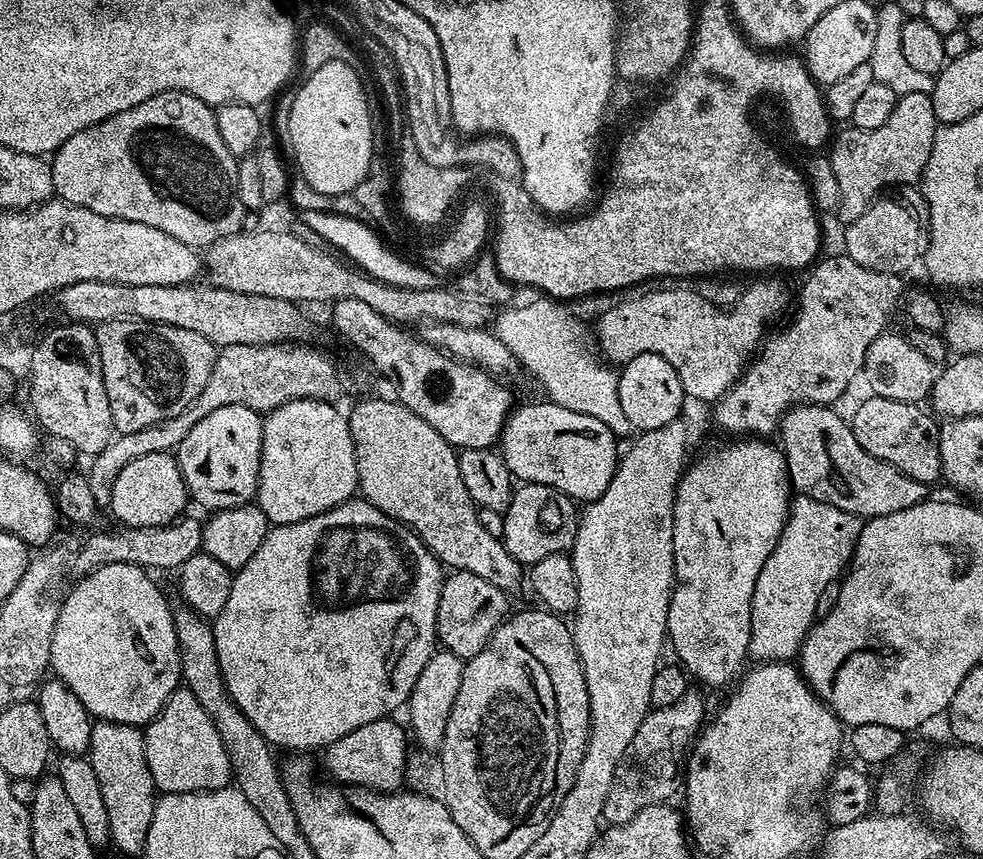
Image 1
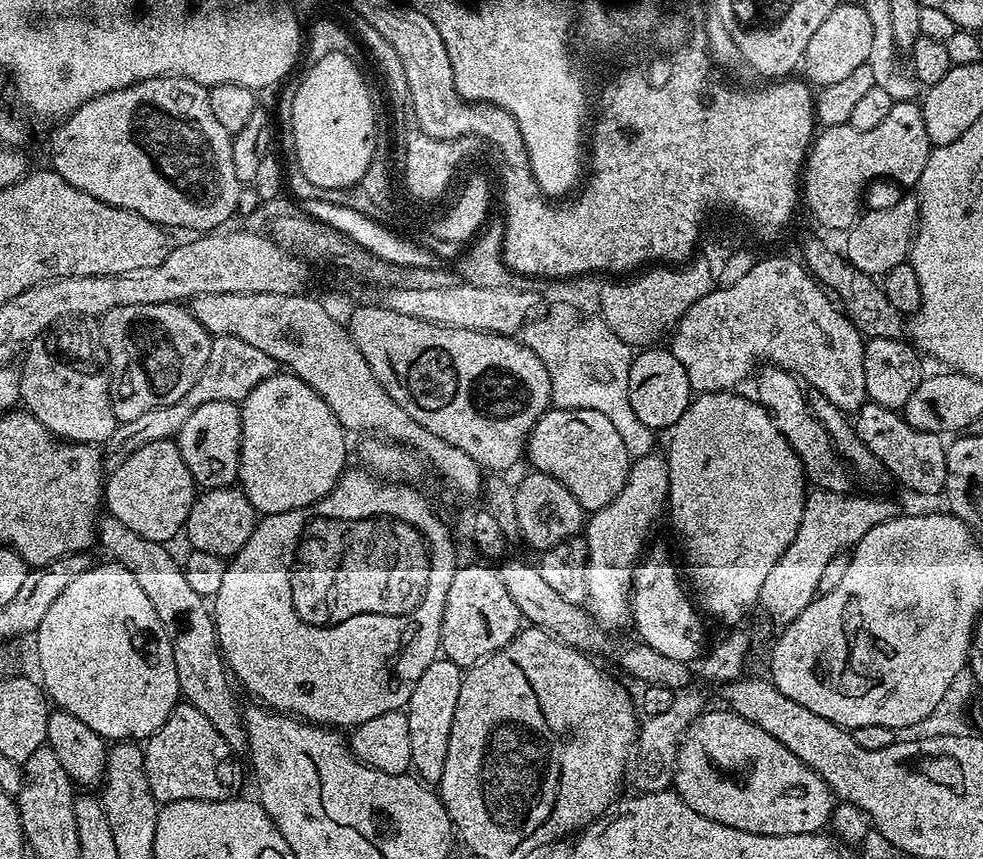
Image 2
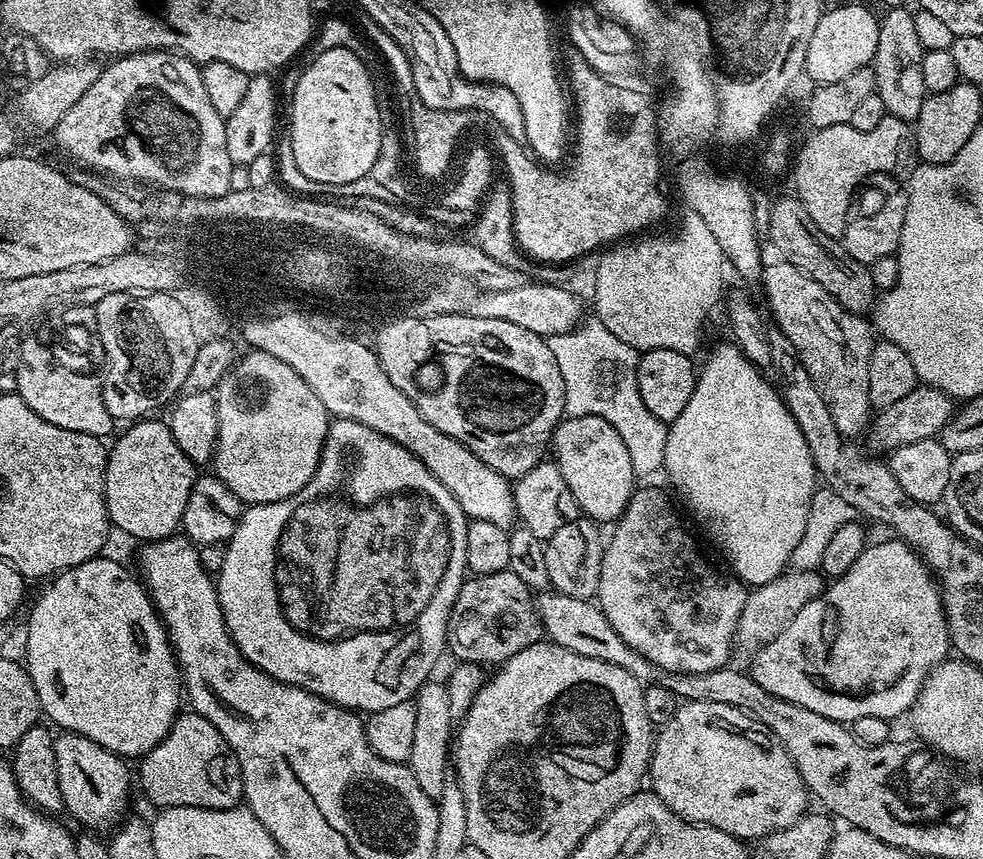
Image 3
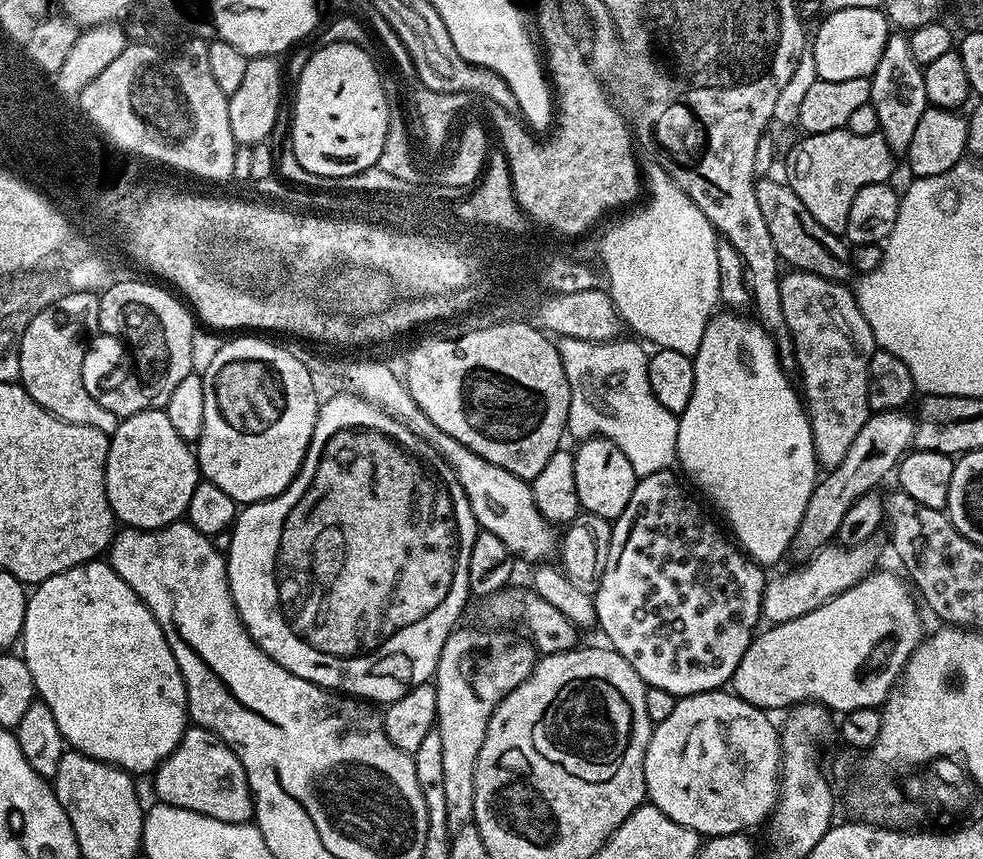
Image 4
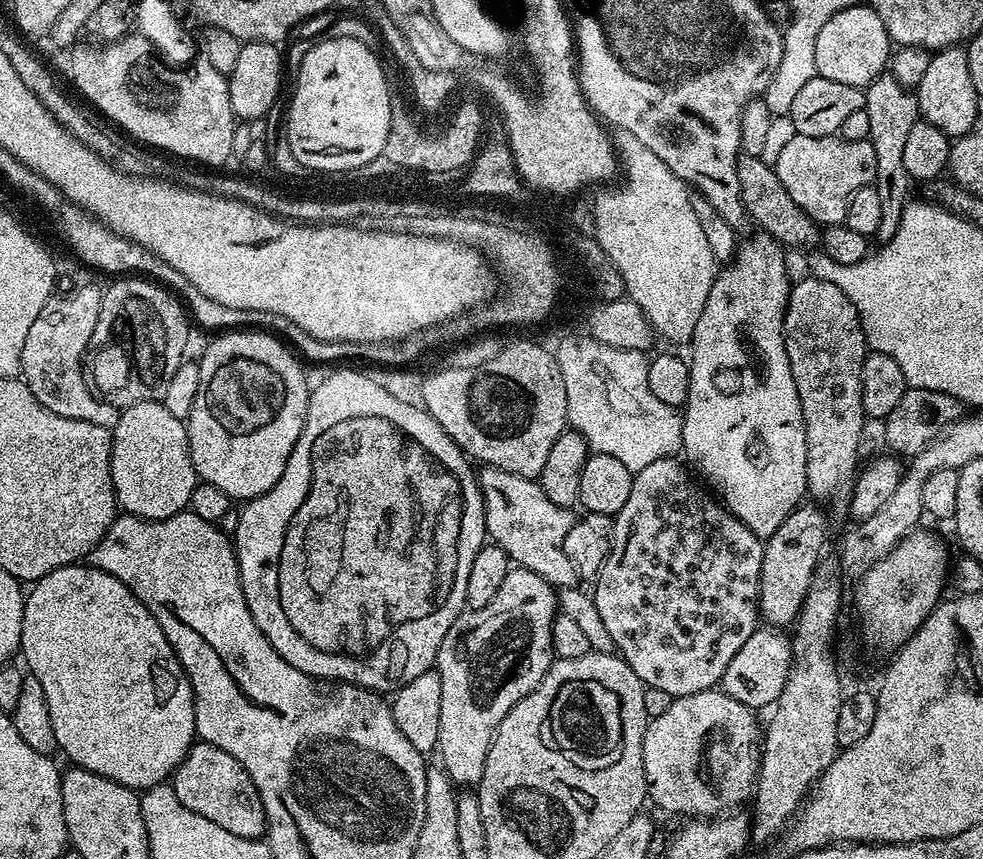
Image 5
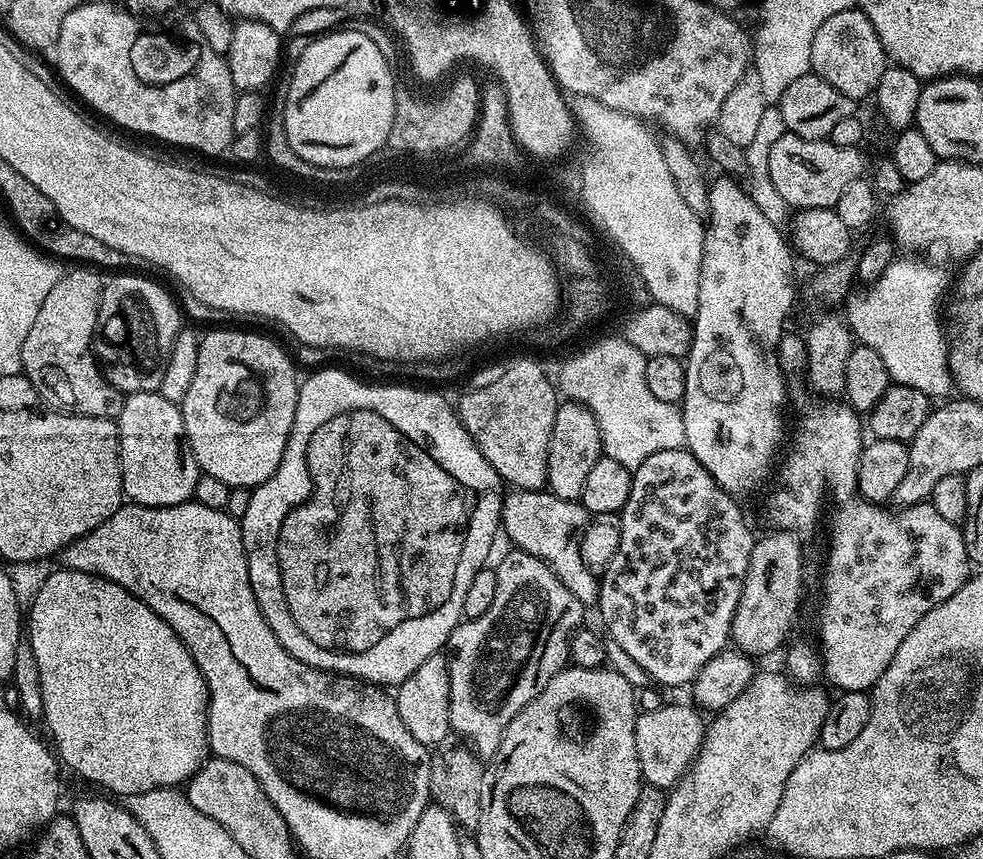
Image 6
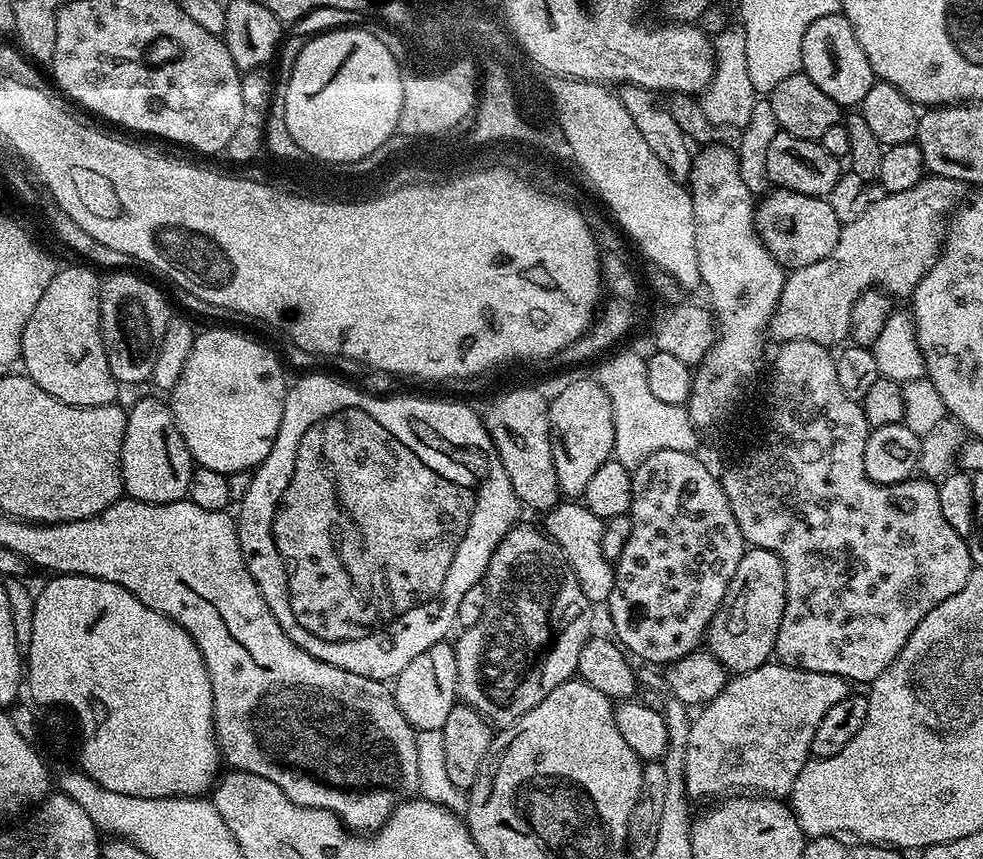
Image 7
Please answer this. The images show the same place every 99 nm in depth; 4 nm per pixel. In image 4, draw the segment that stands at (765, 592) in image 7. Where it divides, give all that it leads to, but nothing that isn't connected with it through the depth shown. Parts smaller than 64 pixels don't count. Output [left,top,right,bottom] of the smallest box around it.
[791,411,917,562]

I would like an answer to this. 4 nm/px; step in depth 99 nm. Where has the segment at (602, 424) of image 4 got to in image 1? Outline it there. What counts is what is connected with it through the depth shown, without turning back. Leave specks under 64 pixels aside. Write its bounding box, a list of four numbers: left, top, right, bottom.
[494,298,634,438]

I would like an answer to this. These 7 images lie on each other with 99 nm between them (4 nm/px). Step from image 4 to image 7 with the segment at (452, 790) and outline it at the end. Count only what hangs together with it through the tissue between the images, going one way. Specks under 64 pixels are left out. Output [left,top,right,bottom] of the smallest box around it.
[454,523,594,729]

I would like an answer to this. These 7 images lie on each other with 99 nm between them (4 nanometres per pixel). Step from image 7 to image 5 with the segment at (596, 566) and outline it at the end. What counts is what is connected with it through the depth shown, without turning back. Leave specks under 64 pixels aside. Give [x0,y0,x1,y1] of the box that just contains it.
[478,466,577,588]

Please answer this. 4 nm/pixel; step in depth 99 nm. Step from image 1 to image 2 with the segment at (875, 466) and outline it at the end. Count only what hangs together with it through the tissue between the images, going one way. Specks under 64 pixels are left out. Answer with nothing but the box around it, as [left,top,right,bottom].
[754,365,854,493]

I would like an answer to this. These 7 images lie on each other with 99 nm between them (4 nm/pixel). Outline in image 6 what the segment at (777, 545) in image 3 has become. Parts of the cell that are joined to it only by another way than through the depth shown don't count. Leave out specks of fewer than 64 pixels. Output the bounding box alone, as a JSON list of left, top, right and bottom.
[682,178,796,498]

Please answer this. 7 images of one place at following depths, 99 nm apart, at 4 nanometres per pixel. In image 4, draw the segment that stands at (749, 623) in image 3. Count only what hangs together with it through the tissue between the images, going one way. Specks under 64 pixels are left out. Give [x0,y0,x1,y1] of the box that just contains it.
[760,539,880,625]

